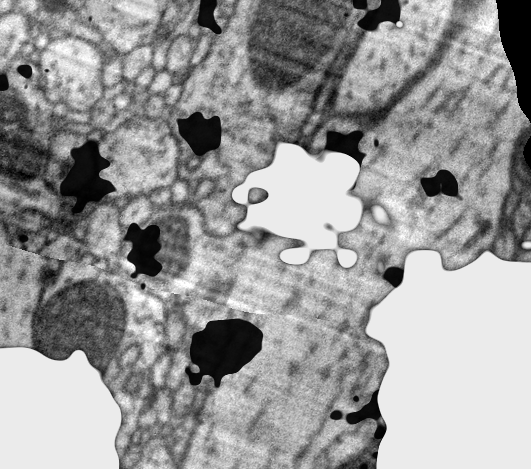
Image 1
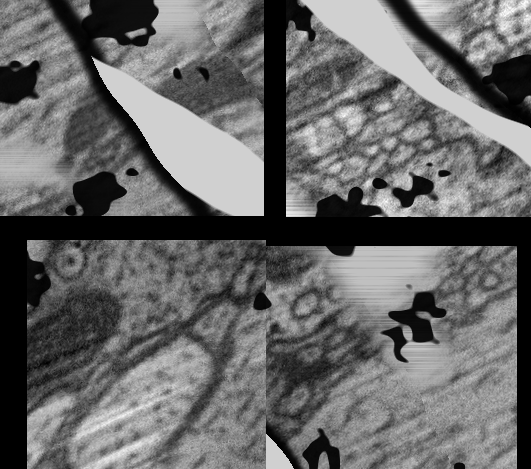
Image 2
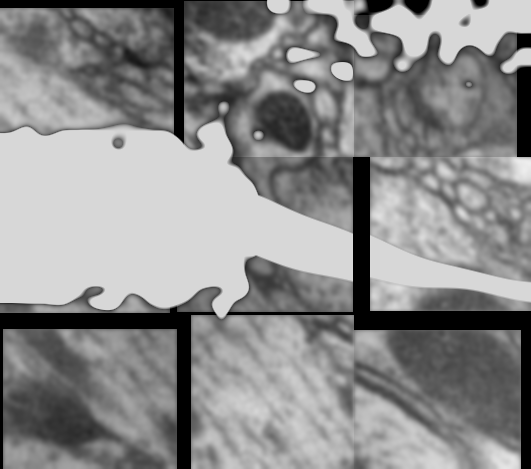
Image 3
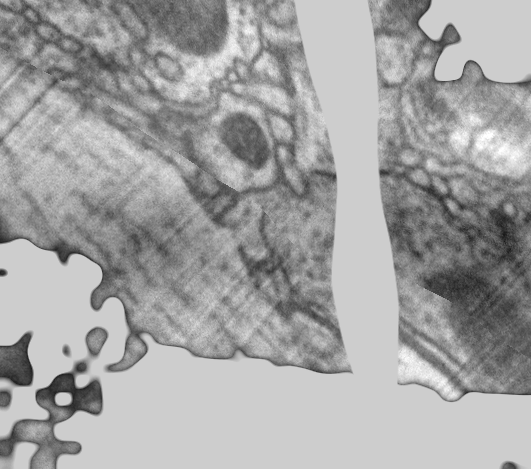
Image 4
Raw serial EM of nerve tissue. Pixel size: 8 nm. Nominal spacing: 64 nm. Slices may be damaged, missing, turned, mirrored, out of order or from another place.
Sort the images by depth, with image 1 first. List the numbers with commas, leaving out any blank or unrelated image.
1, 3, 4, 2

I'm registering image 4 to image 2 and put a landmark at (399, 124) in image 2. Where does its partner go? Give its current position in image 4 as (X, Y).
(419, 147)

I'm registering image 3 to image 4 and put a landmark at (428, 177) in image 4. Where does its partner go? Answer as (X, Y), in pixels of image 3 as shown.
(437, 182)

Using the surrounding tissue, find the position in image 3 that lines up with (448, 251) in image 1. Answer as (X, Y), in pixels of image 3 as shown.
(215, 446)

